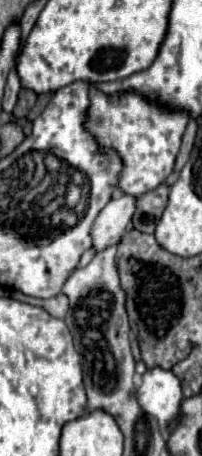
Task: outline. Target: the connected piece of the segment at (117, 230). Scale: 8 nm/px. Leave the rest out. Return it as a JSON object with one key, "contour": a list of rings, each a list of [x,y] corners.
{"contour":[[[120,196],[112,198],[106,208],[98,214],[98,218],[92,224],[92,248],[96,252],[118,244],[134,210],[136,210],[136,198],[132,196]]]}

